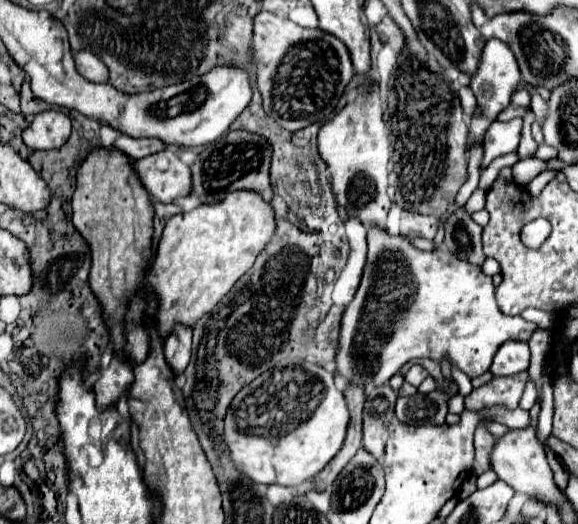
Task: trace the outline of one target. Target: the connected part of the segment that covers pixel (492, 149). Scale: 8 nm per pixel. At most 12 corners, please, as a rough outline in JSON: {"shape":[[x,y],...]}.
{"shape":[[521,117],[493,122],[485,136],[483,166],[517,150]]}

